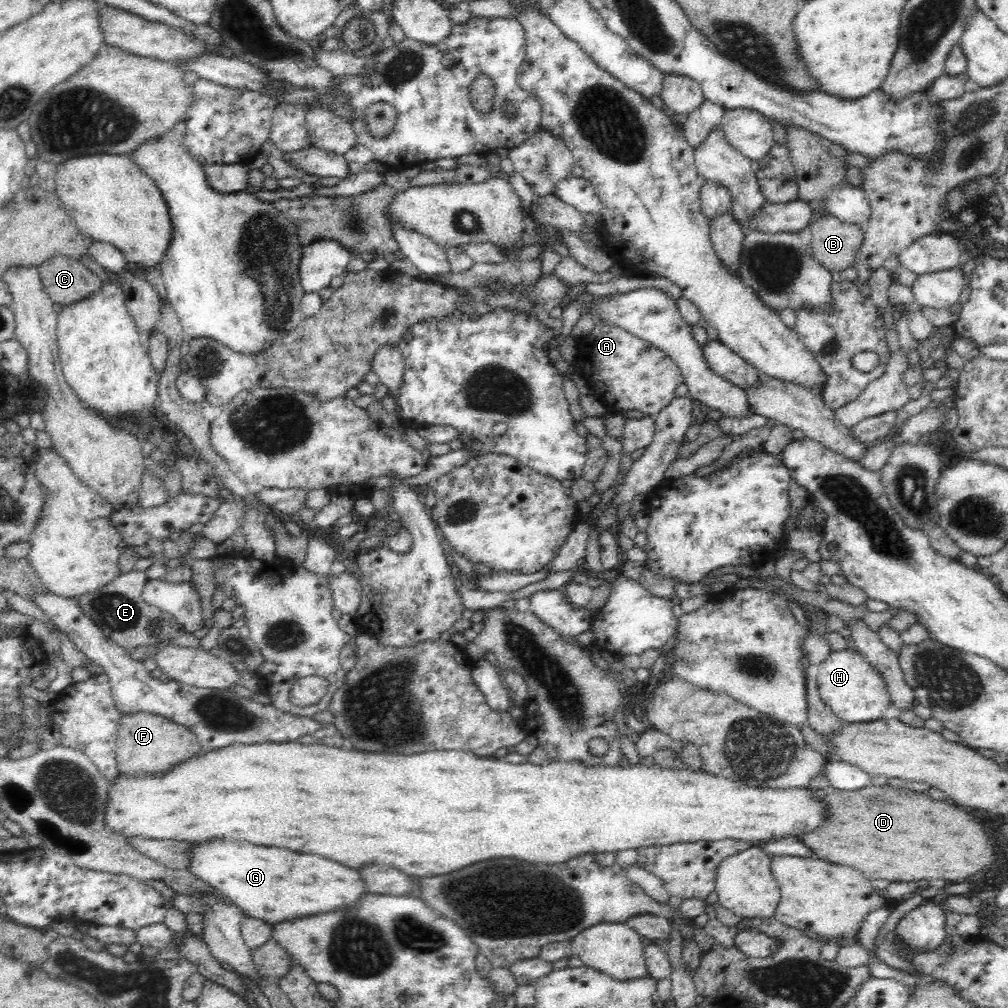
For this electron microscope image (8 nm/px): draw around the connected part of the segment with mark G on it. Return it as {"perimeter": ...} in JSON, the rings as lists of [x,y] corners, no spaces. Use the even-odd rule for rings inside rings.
{"perimeter":[[[220,840],[192,844],[192,862],[186,870],[232,900],[246,916],[271,924],[352,906],[367,892],[357,869],[312,854],[252,846],[248,842]]]}

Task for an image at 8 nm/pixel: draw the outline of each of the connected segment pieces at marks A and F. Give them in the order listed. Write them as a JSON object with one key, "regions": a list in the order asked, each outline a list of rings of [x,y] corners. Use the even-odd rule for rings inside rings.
{"regions":[[[[598,321],[594,329],[578,337],[576,343],[577,355],[586,356],[578,356],[573,366],[587,380],[590,395],[603,403],[609,413],[638,410],[655,419],[675,398],[676,389],[684,382],[684,375],[671,356],[618,326]]],[[[121,713],[119,722],[116,760],[118,770],[124,774],[162,774],[186,758],[205,752],[190,729],[154,713]]]]}

